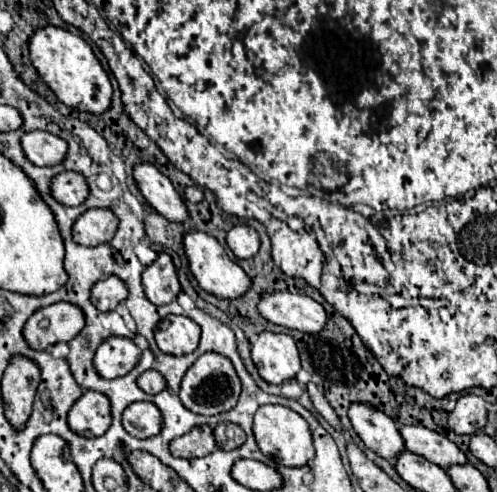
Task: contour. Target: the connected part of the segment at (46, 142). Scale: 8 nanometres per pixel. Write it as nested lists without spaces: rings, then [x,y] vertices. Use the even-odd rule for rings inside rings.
[[[34,130],[22,136],[26,158],[36,166],[56,166],[66,158],[66,140],[56,134]]]

